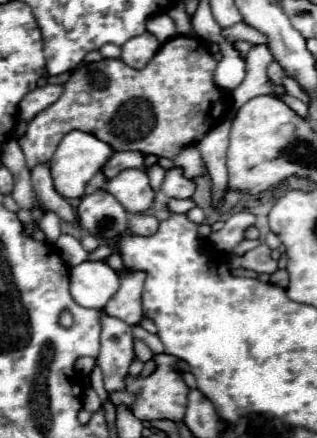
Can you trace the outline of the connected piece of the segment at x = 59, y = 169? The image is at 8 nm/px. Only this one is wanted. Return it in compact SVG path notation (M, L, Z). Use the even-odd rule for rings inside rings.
M81 130L69 132L59 142L59 146L57 146L57 150L49 162L57 192L61 192L61 196L65 196L65 198L81 198L85 194L87 182L103 168L103 164L111 158L111 154L113 154L113 148L107 142L95 138L93 134L81 132Z

